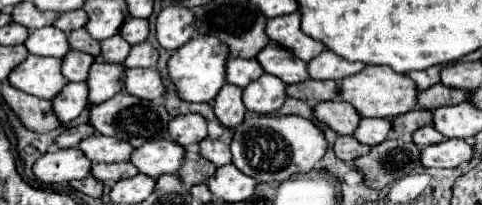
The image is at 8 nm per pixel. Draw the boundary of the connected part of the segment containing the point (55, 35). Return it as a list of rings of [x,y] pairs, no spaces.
[[[55,26],[31,32],[25,46],[31,54],[55,56],[55,58],[63,58],[71,50],[71,46],[67,46],[67,34]]]

